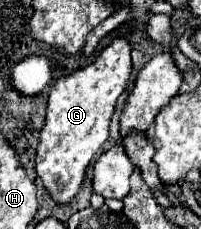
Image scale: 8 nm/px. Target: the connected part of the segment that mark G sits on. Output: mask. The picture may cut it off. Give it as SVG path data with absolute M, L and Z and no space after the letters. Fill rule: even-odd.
M116 37L88 67L74 71L52 87L46 107L46 121L36 149L36 173L58 205L66 205L76 197L90 159L108 139L110 117L114 113L116 99L126 89L130 71L130 43Z

